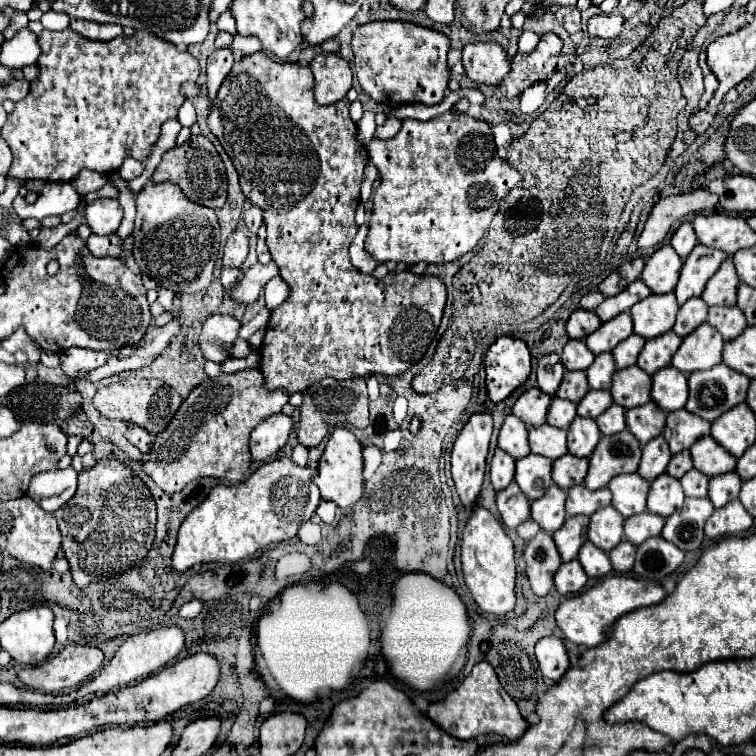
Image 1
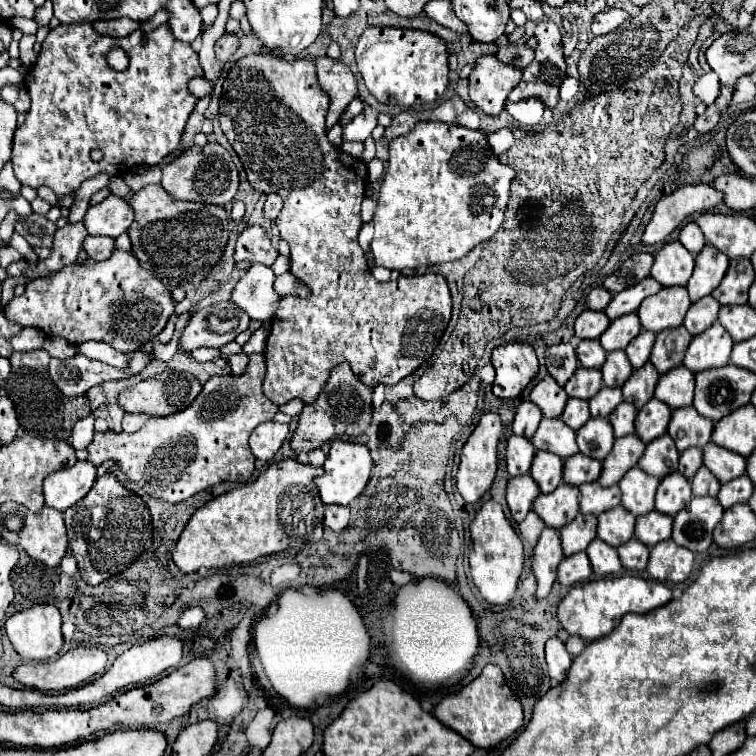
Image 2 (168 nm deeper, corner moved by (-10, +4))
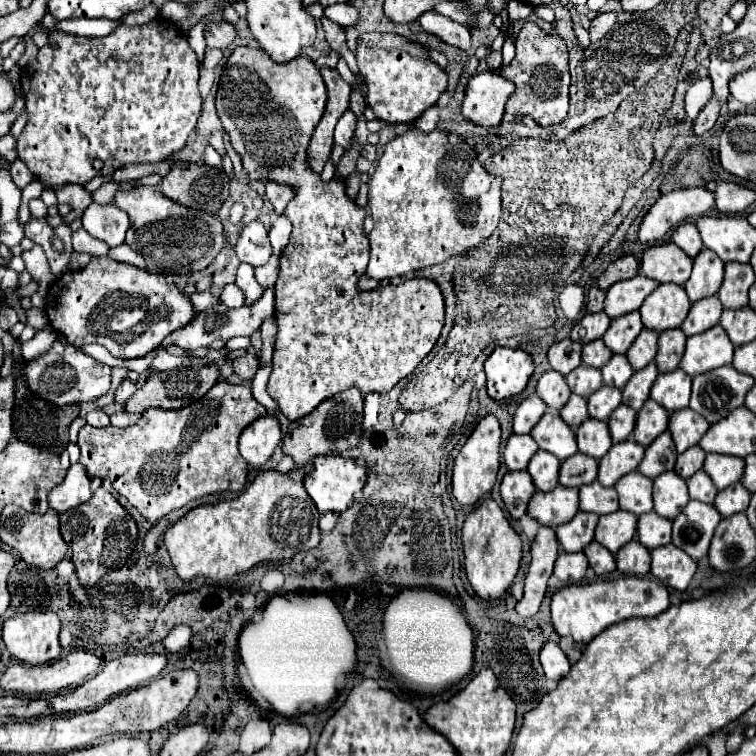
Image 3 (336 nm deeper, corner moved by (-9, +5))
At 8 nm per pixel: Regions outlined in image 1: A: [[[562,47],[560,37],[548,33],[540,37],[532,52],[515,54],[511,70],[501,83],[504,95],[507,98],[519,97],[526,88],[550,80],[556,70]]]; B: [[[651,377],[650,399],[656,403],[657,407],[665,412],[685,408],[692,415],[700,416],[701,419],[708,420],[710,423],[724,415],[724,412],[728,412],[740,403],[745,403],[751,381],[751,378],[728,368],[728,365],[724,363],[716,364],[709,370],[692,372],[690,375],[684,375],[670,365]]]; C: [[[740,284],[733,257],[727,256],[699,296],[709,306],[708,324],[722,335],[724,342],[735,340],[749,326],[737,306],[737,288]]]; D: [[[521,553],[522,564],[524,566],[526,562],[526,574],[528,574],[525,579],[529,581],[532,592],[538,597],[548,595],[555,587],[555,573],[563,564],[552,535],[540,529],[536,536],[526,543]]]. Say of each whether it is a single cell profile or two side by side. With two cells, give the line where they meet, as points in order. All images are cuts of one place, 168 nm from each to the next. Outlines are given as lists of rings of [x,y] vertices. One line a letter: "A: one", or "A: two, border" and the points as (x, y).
A: one
B: two, border (687, 375), (688, 397), (684, 404), (685, 407)
C: two, border (736, 305), (712, 305), (709, 307)
D: one

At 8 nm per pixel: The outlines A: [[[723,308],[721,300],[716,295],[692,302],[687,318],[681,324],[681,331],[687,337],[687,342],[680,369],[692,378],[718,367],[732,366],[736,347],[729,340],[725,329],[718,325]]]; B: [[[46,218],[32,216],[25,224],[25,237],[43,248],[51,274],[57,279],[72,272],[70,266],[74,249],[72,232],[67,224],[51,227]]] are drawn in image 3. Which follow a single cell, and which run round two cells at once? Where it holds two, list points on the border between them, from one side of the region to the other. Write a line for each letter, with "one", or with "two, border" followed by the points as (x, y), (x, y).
A: two, border (717, 325), (715, 324), (687, 338)
B: one

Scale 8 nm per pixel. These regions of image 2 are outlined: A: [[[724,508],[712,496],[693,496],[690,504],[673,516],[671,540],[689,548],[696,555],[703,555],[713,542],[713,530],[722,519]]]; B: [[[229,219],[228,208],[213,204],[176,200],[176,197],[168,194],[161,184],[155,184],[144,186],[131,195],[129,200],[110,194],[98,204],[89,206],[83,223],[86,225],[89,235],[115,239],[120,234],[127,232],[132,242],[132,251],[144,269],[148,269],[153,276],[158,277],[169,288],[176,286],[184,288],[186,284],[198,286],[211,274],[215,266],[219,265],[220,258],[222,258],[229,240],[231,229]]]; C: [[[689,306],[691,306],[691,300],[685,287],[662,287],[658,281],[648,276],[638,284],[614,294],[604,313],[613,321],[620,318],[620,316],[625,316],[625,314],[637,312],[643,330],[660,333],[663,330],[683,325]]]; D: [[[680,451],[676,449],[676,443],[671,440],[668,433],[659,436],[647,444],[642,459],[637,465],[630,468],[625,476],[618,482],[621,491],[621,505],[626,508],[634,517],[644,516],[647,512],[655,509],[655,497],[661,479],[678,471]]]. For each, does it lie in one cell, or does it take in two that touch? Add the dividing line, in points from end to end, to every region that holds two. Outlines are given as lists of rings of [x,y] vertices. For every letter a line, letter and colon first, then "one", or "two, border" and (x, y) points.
A: one
B: two, border (128, 200), (133, 212), (133, 219), (127, 231)
C: two, border (663, 287), (656, 293), (646, 297), (639, 304), (637, 311)
D: two, border (636, 465), (648, 473), (660, 479)

